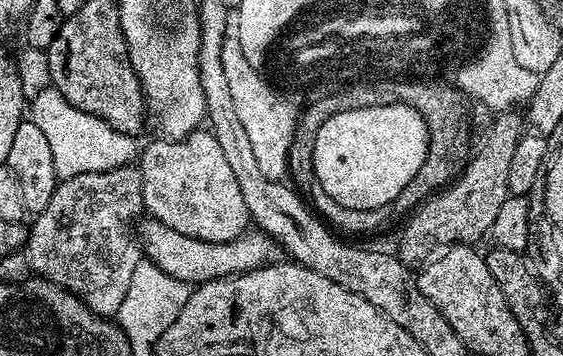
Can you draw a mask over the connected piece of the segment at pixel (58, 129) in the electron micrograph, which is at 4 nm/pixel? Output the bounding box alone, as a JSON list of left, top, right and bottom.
[30,85,138,180]

